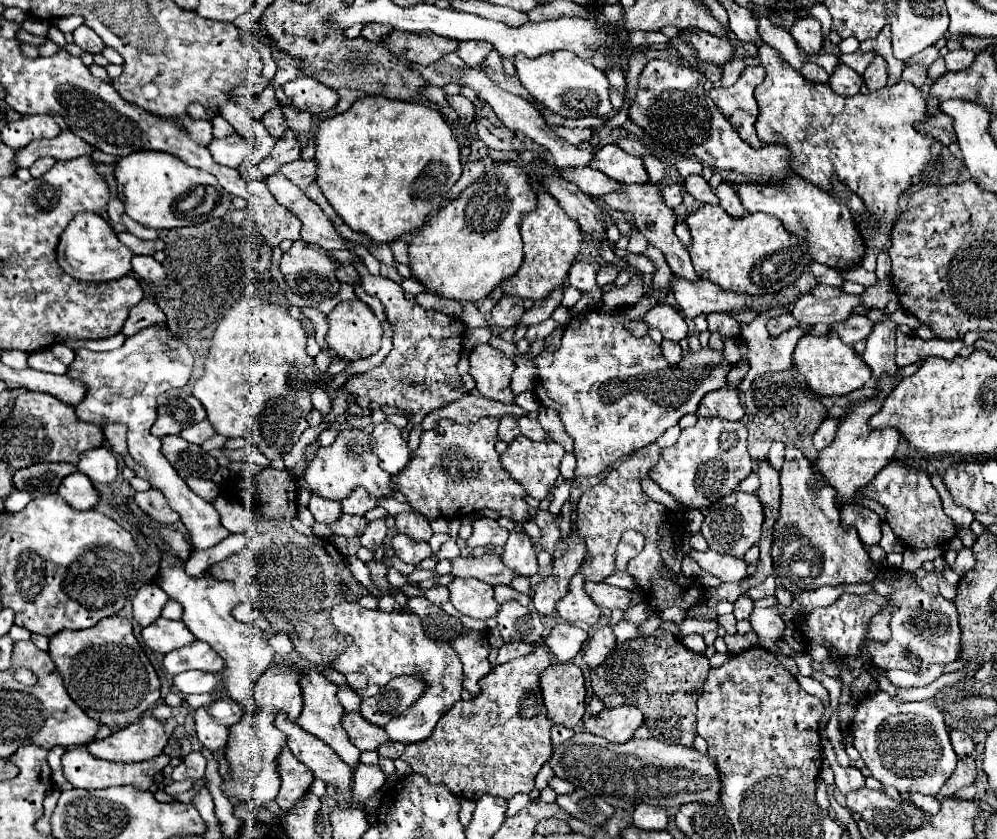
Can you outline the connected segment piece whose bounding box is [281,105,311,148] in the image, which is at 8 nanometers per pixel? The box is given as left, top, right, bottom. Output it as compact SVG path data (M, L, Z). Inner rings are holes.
M288 105L281 107L283 116L287 120L287 124L299 132L299 144L305 148L307 146L307 132L311 128L311 114L297 110L295 106Z

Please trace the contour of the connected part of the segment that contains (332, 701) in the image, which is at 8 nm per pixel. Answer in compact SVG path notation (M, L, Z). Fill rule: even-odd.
M303 668L303 712L297 718L297 724L315 734L317 738L321 738L325 744L329 744L339 758L343 758L343 762L347 762L349 766L357 766L359 764L359 756L361 752L351 744L347 732L341 726L341 718L343 718L343 706L337 700L337 686L333 682L329 682L317 668Z

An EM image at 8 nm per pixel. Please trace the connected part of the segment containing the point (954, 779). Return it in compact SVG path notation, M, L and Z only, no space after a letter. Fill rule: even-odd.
M971 756L961 758L961 760L957 762L955 772L949 776L949 780L947 780L947 782L943 784L943 788L939 790L937 798L939 798L939 800L943 800L943 798L947 798L947 796L953 796L953 794L955 794L959 788L973 784L973 782L975 782L975 778L977 778L975 760L973 760Z

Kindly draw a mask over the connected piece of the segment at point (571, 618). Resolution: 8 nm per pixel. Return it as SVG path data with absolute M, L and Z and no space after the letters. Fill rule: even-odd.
M575 574L569 582L569 592L557 602L557 612L569 623L585 622L593 626L599 621L599 608L583 590L583 576Z

